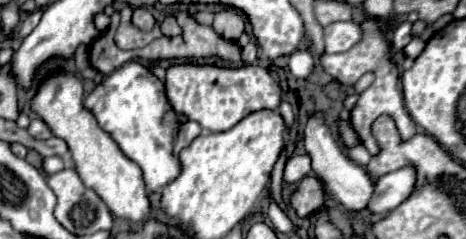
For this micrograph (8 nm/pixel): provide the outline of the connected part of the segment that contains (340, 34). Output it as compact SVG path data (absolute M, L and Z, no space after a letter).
M334 22L324 28L324 40L326 40L326 52L346 52L350 50L358 40L362 32L360 26L354 22Z

